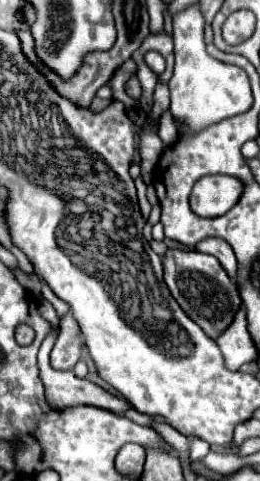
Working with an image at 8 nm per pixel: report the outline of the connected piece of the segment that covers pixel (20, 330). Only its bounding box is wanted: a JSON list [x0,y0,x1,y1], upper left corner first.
[16,324,34,346]

